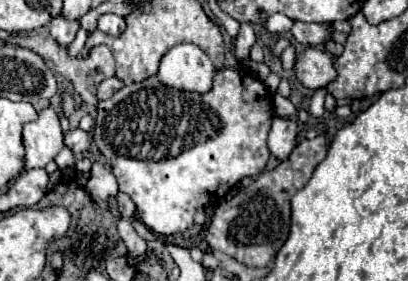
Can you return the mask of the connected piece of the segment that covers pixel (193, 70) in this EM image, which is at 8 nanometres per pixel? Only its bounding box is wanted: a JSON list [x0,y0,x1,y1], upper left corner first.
[157,43,215,93]

